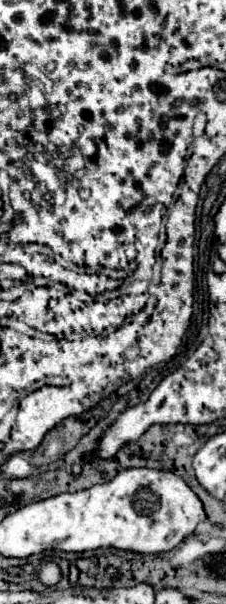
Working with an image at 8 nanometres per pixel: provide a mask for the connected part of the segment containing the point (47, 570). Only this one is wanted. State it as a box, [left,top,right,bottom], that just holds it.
[40,563,60,585]

